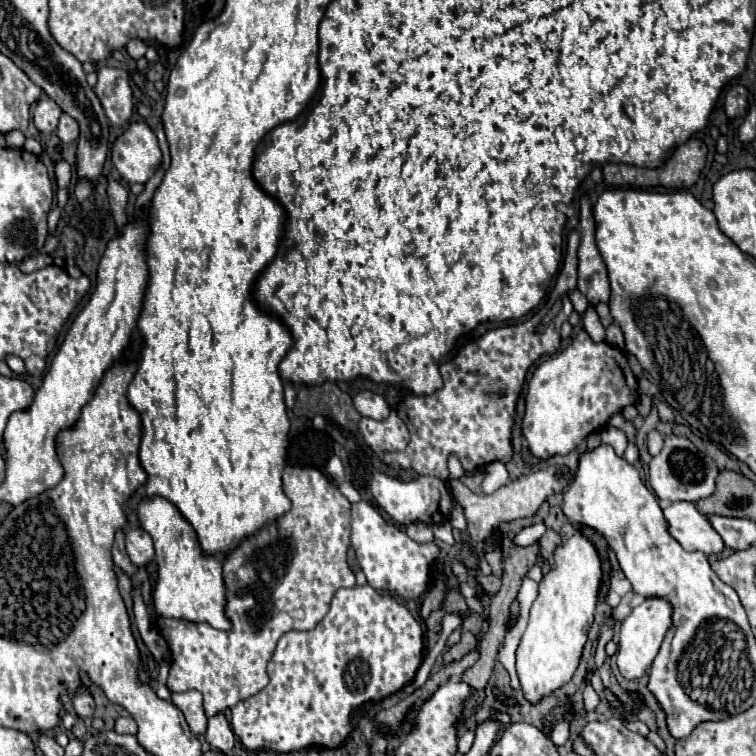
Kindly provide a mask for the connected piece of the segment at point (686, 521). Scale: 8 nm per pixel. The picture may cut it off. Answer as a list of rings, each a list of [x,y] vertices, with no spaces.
[[[675,502],[665,508],[665,518],[671,526],[673,538],[689,552],[699,550],[703,554],[721,554],[725,544],[715,532],[707,516],[703,516],[691,502]]]

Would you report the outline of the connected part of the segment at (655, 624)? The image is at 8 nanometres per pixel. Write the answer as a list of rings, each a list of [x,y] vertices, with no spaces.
[[[645,598],[643,604],[631,610],[631,614],[621,622],[619,634],[619,652],[617,652],[617,666],[625,678],[641,678],[651,662],[655,660],[665,632],[671,628],[671,602],[663,598]]]

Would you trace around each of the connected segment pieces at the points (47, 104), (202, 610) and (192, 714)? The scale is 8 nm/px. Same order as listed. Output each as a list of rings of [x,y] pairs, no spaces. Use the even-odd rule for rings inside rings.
[[[41,98],[35,106],[35,112],[33,112],[33,122],[37,126],[39,132],[43,134],[51,134],[55,128],[57,128],[57,122],[59,122],[59,116],[63,114],[63,110],[49,98]]]
[[[161,496],[141,500],[137,508],[137,518],[155,544],[159,580],[153,590],[153,604],[157,614],[189,622],[209,622],[213,628],[229,630],[231,622],[223,610],[225,584],[221,578],[219,556],[203,552],[193,526],[181,516],[181,512],[169,500]]]
[[[191,690],[191,692],[173,694],[171,702],[183,712],[183,716],[185,716],[185,720],[187,720],[187,724],[195,736],[205,732],[207,716],[203,712],[203,696],[199,692]]]

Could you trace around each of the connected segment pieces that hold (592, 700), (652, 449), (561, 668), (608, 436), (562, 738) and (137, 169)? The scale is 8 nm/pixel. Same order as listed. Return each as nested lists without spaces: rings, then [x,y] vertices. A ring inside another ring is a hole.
[[[587,682],[587,684],[585,684],[585,690],[583,690],[583,706],[585,706],[587,712],[591,712],[591,710],[595,710],[597,704],[599,704],[599,696],[597,696],[597,692],[593,690],[593,686]]]
[[[655,430],[649,432],[649,436],[647,436],[647,446],[649,446],[649,454],[651,454],[651,456],[659,454],[661,448],[663,448],[663,438],[661,438],[661,434],[655,432]]]
[[[575,534],[553,550],[551,570],[539,582],[539,596],[517,648],[517,674],[529,702],[537,702],[571,680],[593,624],[601,576],[601,560],[589,538]]]
[[[607,426],[607,428],[601,430],[601,436],[603,436],[603,444],[609,444],[619,456],[623,456],[623,452],[627,448],[627,436],[625,436],[625,432],[621,432],[619,428]]]
[[[561,720],[561,722],[555,724],[555,728],[551,732],[551,742],[555,746],[563,746],[569,740],[569,726],[567,724],[569,724],[567,720]]]
[[[145,122],[131,124],[111,150],[111,162],[127,184],[145,184],[161,164],[157,136]]]

